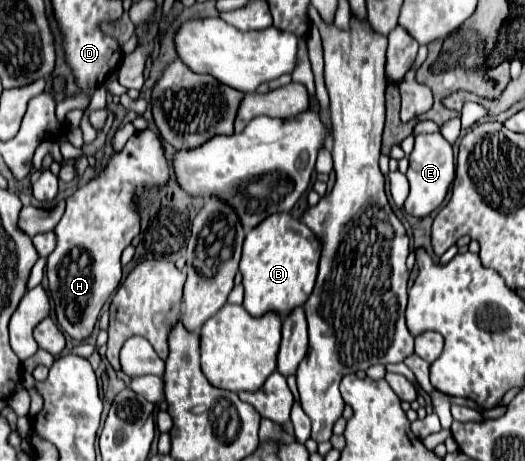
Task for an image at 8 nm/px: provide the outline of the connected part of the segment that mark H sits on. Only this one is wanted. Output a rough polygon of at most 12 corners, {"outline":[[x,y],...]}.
{"outline":[[140,131],[66,199],[46,277],[58,325],[92,335],[140,233],[136,191],[160,187]]}

